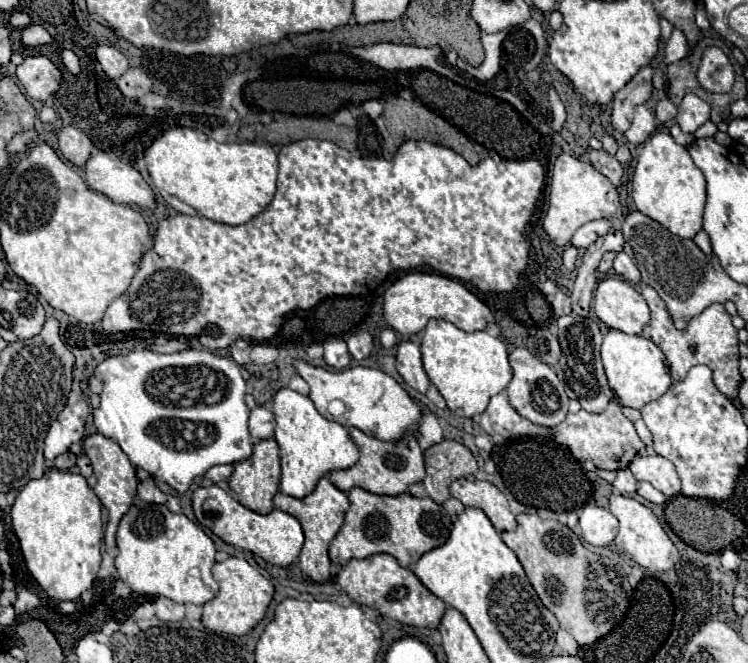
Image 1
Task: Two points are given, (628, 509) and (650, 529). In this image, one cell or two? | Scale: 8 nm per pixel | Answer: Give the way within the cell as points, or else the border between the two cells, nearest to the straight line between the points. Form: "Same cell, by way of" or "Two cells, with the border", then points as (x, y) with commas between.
Same cell, by way of (636, 525)

